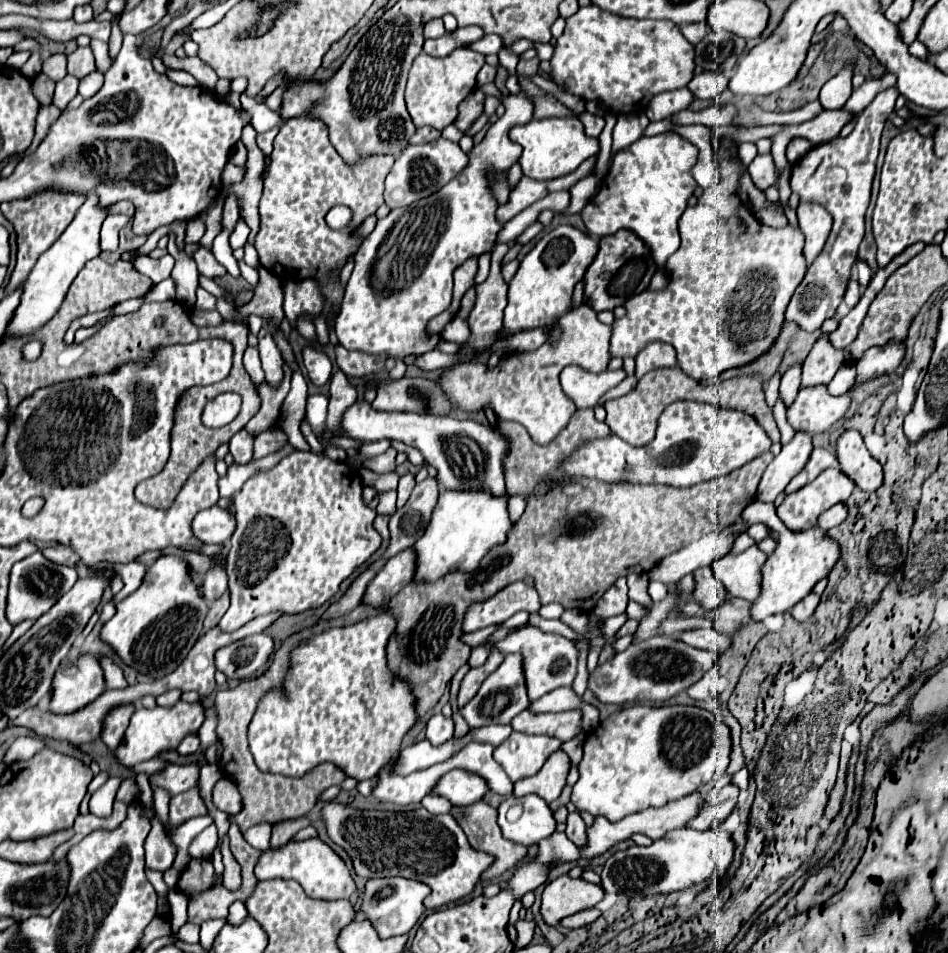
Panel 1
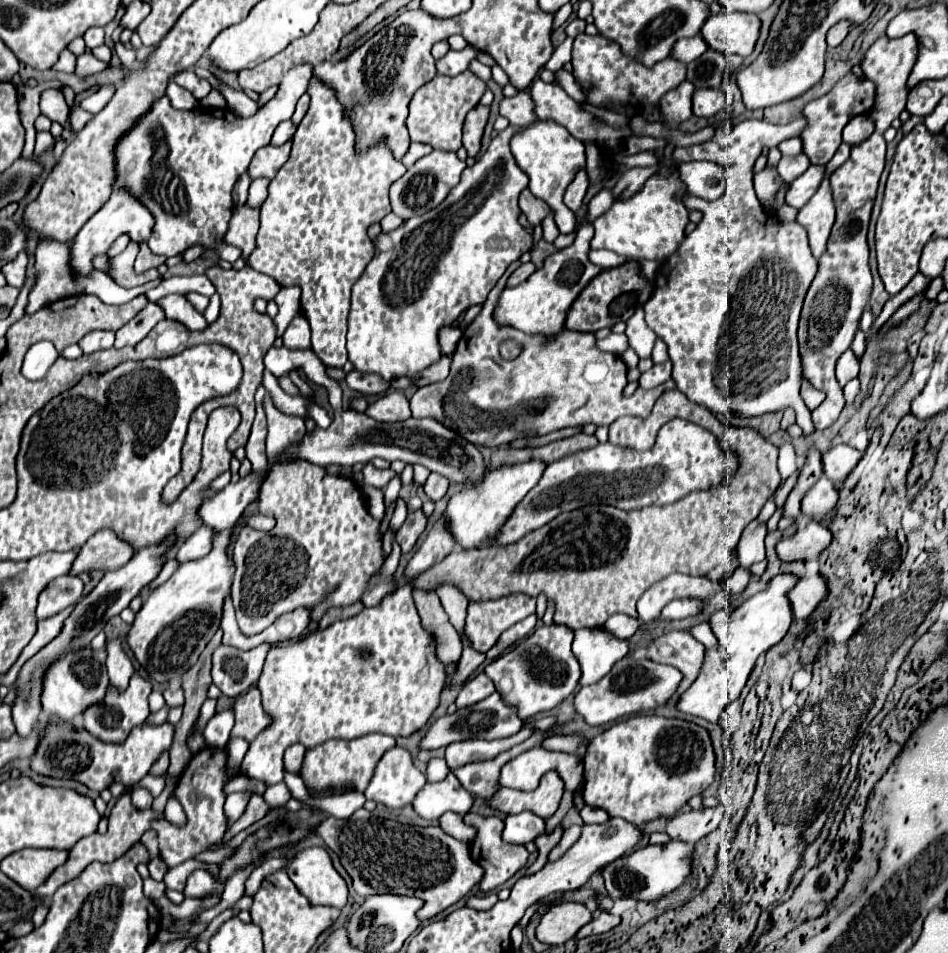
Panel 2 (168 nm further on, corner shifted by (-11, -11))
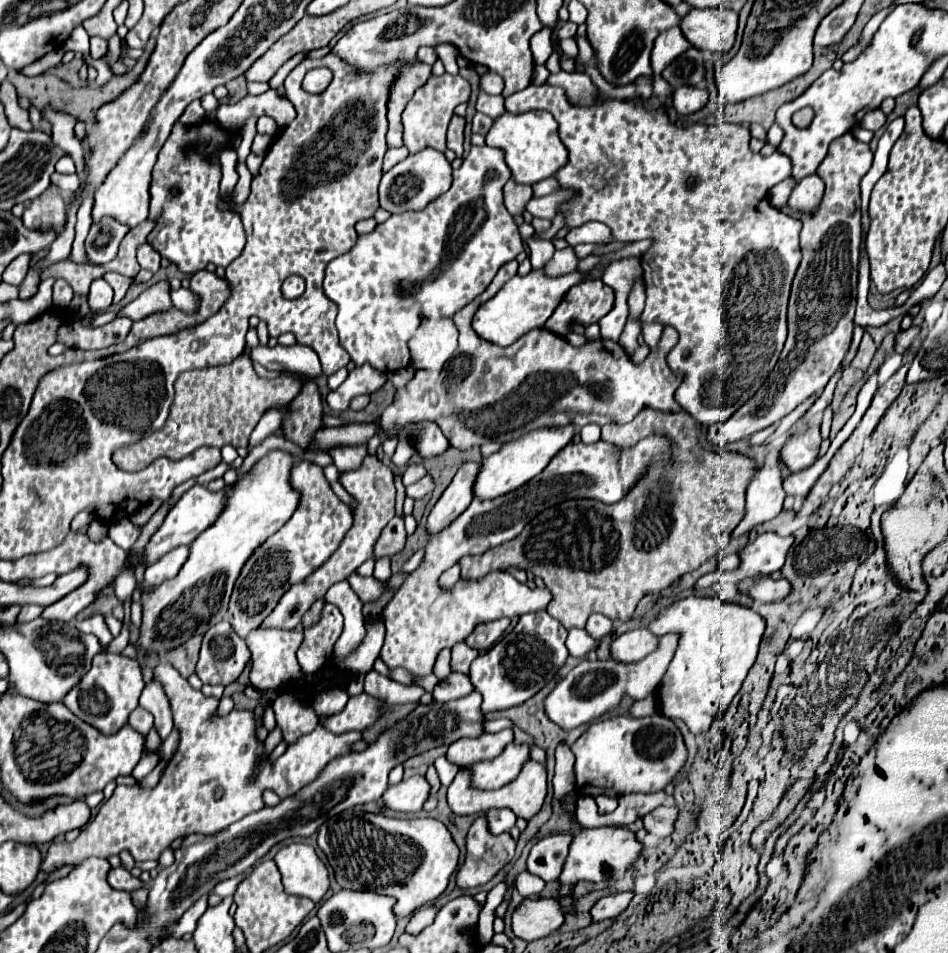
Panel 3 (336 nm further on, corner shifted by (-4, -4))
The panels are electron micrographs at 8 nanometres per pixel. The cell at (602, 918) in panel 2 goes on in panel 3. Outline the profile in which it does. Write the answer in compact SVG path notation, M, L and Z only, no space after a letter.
M620 892L620 894L612 894L612 896L604 896L600 898L594 906L592 906L592 918L594 922L598 920L606 920L606 918L616 918L632 900L634 892Z

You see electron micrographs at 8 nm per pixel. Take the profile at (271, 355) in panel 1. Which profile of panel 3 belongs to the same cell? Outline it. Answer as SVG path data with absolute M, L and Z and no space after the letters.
M300 462L292 470L292 486L302 494L300 506L296 508L294 516L252 554L242 570L242 576L236 580L228 620L240 638L246 638L250 630L262 624L262 620L274 610L282 594L292 584L302 582L308 574L322 566L330 554L336 552L340 540L352 526L350 508L336 498L320 466Z

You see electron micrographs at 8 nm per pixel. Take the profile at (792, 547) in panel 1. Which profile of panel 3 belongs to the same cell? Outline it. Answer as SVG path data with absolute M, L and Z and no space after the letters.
M688 596L662 608L646 628L658 638L668 632L680 634L674 658L656 688L660 714L670 720L686 722L692 734L706 732L716 712L724 710L738 694L750 666L754 664L766 628L764 620L752 608L726 604L716 596Z

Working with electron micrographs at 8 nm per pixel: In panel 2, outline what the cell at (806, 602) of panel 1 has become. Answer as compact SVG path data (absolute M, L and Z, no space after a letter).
M809 567L809 571L799 579L799 583L793 587L793 591L789 591L795 619L797 621L809 619L813 615L813 611L817 609L817 605L821 605L821 601L825 601L827 593L829 593L827 585L819 577L817 569Z

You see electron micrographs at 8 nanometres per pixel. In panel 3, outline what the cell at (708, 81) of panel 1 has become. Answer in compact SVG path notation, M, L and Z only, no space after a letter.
M682 86L672 92L672 102L674 102L674 110L678 114L692 114L706 106L708 90L694 88L694 86Z

